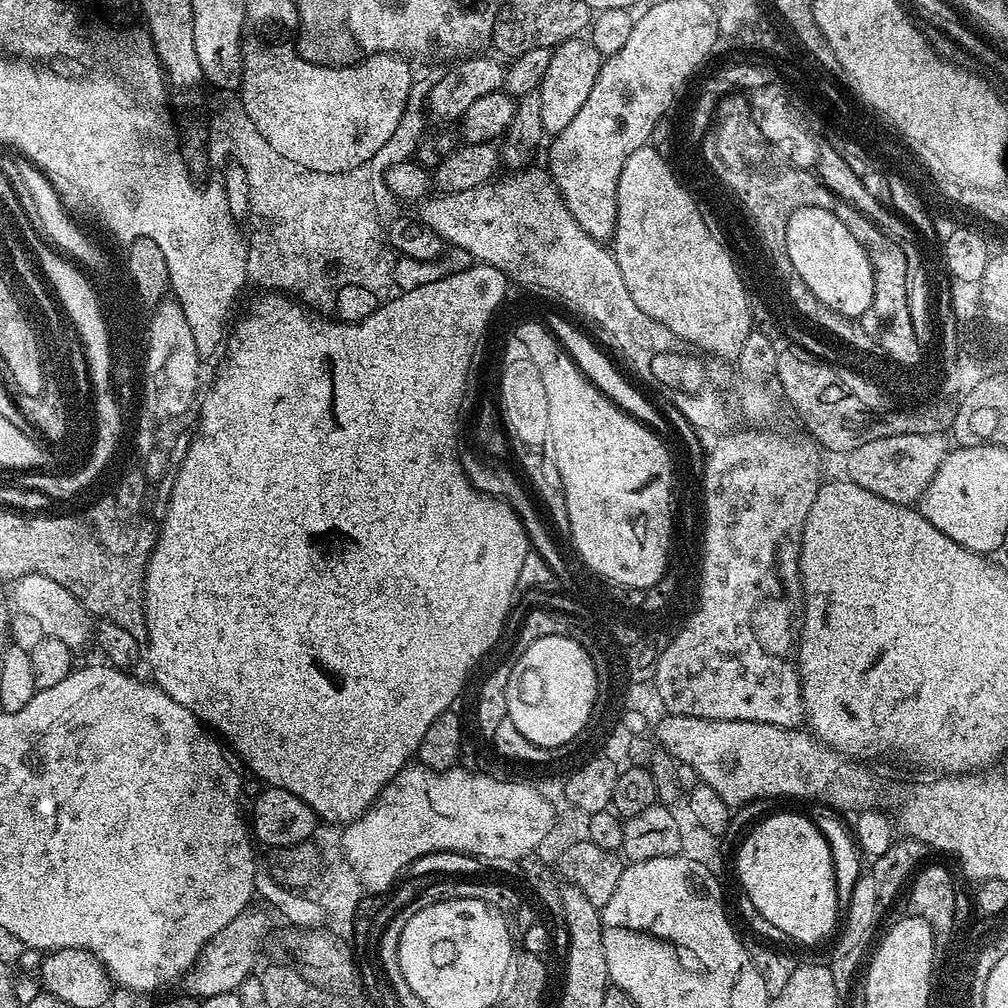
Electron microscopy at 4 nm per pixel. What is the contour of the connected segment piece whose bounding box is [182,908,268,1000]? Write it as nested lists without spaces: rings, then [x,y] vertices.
[[[245,909],[245,912],[224,926],[210,942],[204,944],[191,970],[182,978],[183,991],[187,995],[201,1000],[213,997],[214,994],[233,992],[243,978],[253,973],[258,952],[268,932],[267,916],[262,911],[254,909]]]

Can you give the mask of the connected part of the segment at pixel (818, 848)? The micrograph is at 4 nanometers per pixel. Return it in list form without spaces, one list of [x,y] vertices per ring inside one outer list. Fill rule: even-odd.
[[[780,812],[777,816],[768,816],[748,837],[744,840],[744,845],[740,848],[740,853],[736,856],[736,876],[740,879],[740,884],[744,887],[744,892],[748,895],[748,900],[753,909],[760,915],[760,919],[769,929],[777,928],[787,936],[789,941],[797,940],[800,944],[816,944],[823,936],[831,937],[837,931],[838,919],[836,920],[836,910],[838,903],[836,897],[835,872],[832,865],[831,848],[823,834],[812,824],[807,815],[799,816],[796,812]]]

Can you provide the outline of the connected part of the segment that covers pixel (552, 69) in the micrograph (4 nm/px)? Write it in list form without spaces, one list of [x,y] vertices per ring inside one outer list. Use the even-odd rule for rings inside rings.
[[[583,35],[573,36],[570,40],[564,40],[561,44],[551,49],[552,57],[546,68],[545,76],[541,78],[538,87],[540,98],[540,121],[544,132],[558,134],[574,122],[574,114],[582,110],[590,89],[594,87],[598,79],[598,70],[602,63],[600,52],[591,42],[591,39]]]

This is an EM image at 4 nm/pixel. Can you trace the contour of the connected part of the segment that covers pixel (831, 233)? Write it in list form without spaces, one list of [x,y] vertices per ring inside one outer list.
[[[800,208],[788,220],[786,230],[786,250],[790,254],[790,262],[793,263],[794,270],[802,276],[806,285],[809,286],[813,294],[826,304],[830,310],[837,312],[842,317],[859,318],[870,310],[874,302],[874,274],[872,264],[868,260],[868,255],[864,253],[864,247],[830,214],[821,208]]]

